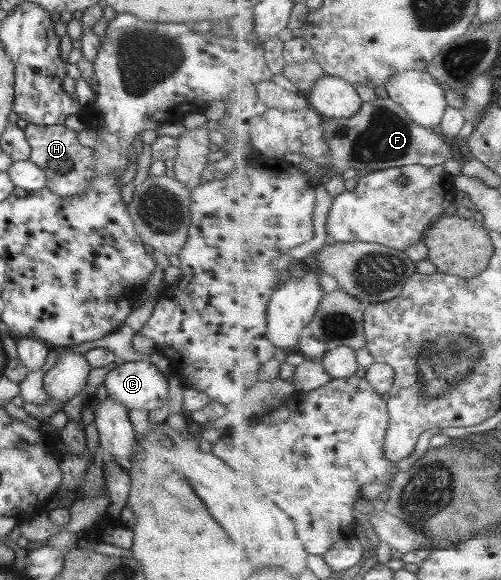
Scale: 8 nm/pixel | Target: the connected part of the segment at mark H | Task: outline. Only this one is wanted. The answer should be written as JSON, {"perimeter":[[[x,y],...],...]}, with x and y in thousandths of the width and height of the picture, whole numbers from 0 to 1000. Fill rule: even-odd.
{"perimeter":[[[52,214],[46,231],[58,250],[58,271],[72,288],[90,298],[90,321],[120,340],[160,336],[178,324],[186,307],[186,260],[154,241],[156,226],[136,222],[128,214],[78,217]]]}

